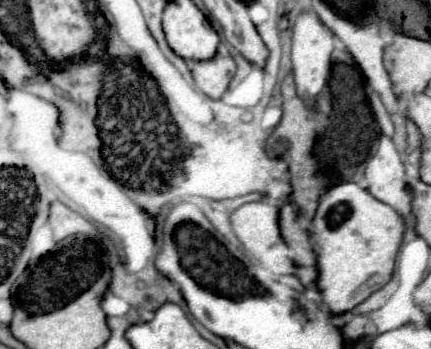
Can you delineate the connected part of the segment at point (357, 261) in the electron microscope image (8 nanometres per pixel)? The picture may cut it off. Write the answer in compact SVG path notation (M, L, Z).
M340 183L322 195L312 233L320 269L318 289L330 311L352 311L392 279L404 231L404 217L356 183Z

